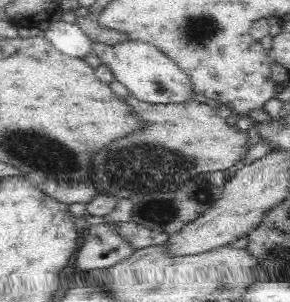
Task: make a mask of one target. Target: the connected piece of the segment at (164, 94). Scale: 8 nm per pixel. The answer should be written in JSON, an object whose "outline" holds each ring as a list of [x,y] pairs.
{"outline":[[[128,39],[121,44],[108,46],[94,42],[91,45],[93,52],[102,65],[106,65],[113,74],[113,80],[118,80],[128,88],[128,92],[134,98],[150,104],[180,104],[181,102],[194,101],[193,84],[184,71],[170,58],[164,55],[156,46],[146,42]]]}

